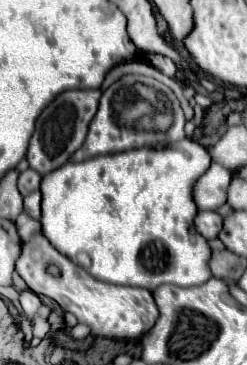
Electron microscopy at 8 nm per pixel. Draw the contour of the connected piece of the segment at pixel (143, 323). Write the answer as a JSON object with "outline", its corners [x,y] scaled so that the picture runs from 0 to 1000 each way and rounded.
{"outline":[[[146,641],[121,663],[97,663],[89,701],[65,718],[65,745],[105,767],[121,795],[227,822],[259,849],[291,855],[316,882],[356,888],[372,921],[559,932],[632,888],[632,871],[648,866],[599,795],[389,767],[340,745],[332,729],[243,696],[170,641]]]}

